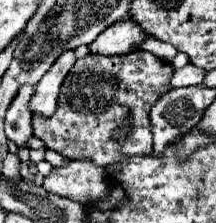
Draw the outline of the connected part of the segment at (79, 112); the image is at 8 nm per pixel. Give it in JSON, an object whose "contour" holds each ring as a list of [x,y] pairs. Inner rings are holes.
{"contour":[[[145,51],[115,57],[87,55],[83,59],[77,59],[61,85],[55,115],[49,119],[33,119],[35,137],[39,137],[51,151],[61,153],[63,157],[87,157],[103,167],[113,165],[121,157],[145,155],[153,149],[149,111],[157,103],[157,99],[171,89],[173,73],[175,67],[171,63],[165,63]],[[129,115],[131,135],[123,145],[119,145],[113,141],[113,131],[123,125]]]}

